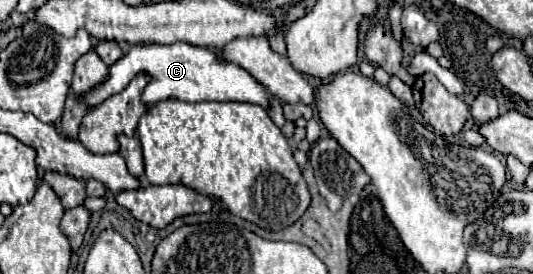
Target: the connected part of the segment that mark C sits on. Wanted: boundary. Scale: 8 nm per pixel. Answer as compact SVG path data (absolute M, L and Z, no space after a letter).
M173 43L173 45L131 47L131 51L125 57L121 57L117 63L109 67L107 81L91 89L87 95L83 95L83 101L89 105L89 109L93 109L109 95L123 91L129 85L129 81L139 73L147 73L153 77L153 81L143 91L143 103L147 105L167 99L181 99L181 101L247 101L267 107L271 97L263 89L263 85L259 85L245 69L241 69L235 63L225 63L223 59L217 57L215 51L195 47L189 43Z

